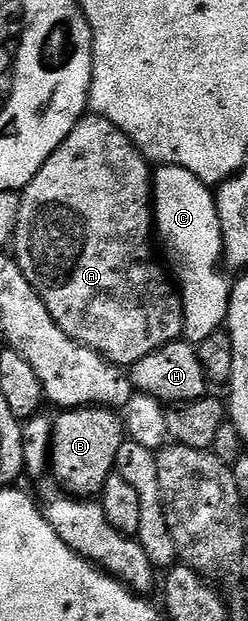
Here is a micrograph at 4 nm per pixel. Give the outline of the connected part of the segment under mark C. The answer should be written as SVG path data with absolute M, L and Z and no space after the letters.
M157 166L152 180L156 237L166 248L169 268L180 290L185 340L197 347L201 341L208 339L208 335L219 332L225 326L230 313L232 281L226 278L227 270L224 268L224 235L218 202L211 186L196 179L192 171L184 171L184 167Z

